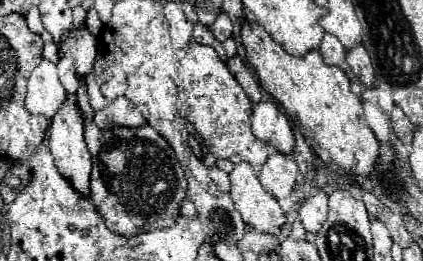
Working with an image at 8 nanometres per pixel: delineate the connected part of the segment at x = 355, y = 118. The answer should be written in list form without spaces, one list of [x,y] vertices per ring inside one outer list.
[[[241,20],[241,42],[245,58],[253,66],[257,80],[269,96],[273,96],[293,118],[299,120],[301,130],[311,140],[311,148],[333,170],[343,168],[357,174],[373,170],[377,158],[377,140],[365,122],[361,100],[349,90],[349,80],[339,66],[327,66],[317,48],[303,56],[287,54],[259,22]]]

